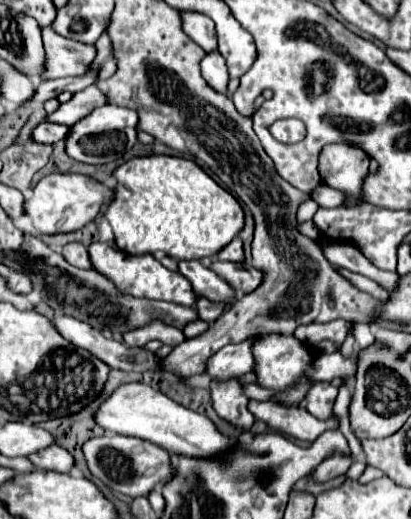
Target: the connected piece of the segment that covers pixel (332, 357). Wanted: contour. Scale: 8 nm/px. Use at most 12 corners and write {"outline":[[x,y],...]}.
{"outline":[[341,352],[317,356],[313,384],[353,378],[357,356]]}

